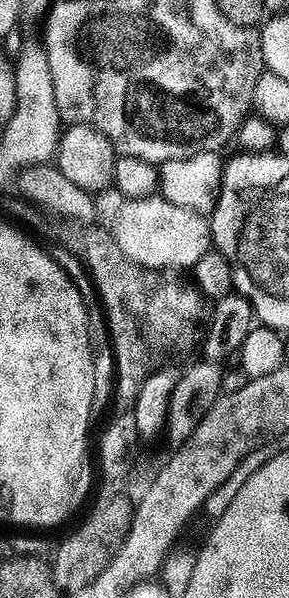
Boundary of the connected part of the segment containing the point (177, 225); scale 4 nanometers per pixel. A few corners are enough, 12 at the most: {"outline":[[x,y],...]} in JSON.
{"outline":[[151,195],[120,202],[113,234],[141,267],[194,268],[208,216]]}

